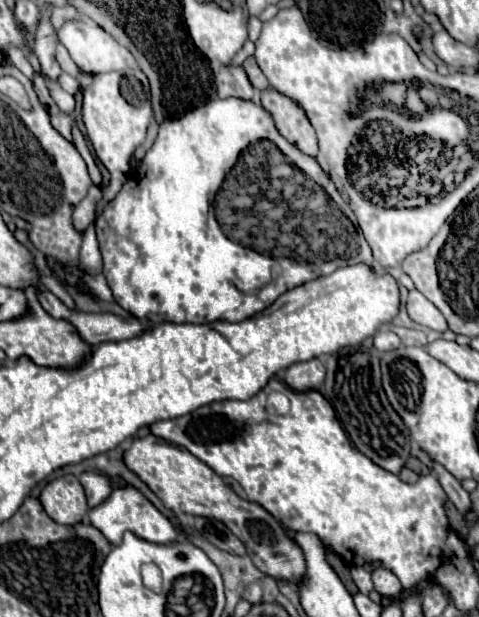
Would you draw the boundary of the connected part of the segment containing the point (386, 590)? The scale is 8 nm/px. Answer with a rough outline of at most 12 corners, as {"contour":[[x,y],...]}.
{"contour":[[387,568],[373,570],[373,584],[381,596],[399,596],[399,578]]}

